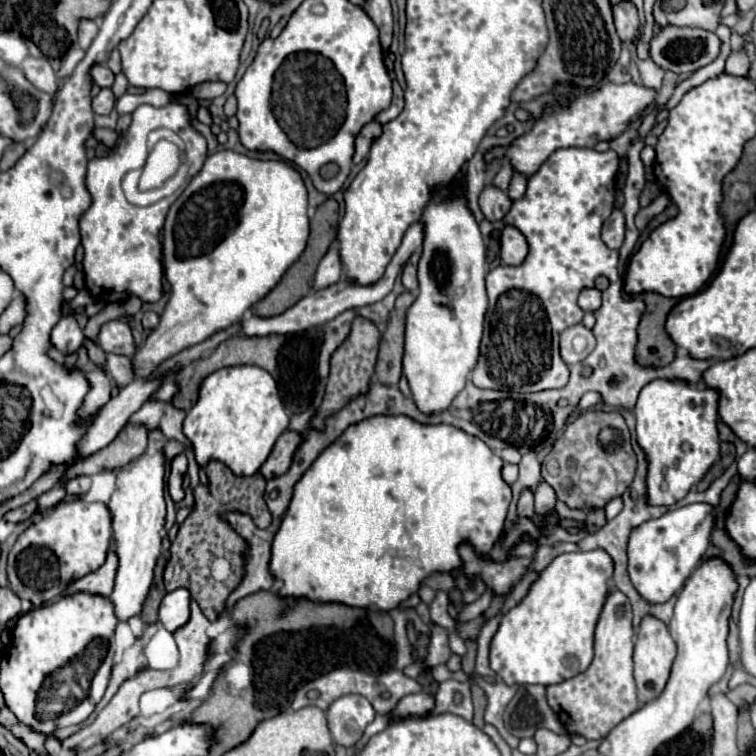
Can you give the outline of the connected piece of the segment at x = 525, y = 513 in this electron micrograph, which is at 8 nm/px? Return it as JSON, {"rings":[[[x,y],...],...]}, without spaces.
{"rings":[[[524,491],[520,495],[520,501],[518,501],[518,517],[532,517],[534,515],[534,495],[530,491]]]}

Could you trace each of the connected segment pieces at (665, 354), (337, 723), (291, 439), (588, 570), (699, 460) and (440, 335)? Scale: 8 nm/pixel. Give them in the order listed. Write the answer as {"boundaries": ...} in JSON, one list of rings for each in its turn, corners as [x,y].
{"boundaries":[[[[642,293],[642,299],[646,303],[646,311],[638,325],[636,361],[644,367],[664,367],[676,355],[676,347],[664,331],[664,321],[678,301],[660,293]]],[[[344,695],[328,707],[326,717],[334,741],[344,747],[352,747],[362,737],[366,725],[374,721],[376,711],[366,697]]],[[[284,431],[284,433],[278,437],[278,441],[276,441],[272,453],[270,453],[268,459],[262,463],[262,467],[260,467],[258,473],[260,473],[266,481],[270,481],[270,479],[274,479],[274,477],[278,477],[278,475],[282,475],[282,473],[286,473],[288,467],[290,467],[290,463],[292,463],[292,455],[294,455],[298,443],[300,443],[300,435],[298,435],[298,433],[294,433],[294,431]]],[[[578,551],[578,553],[562,553],[554,557],[548,567],[538,575],[538,579],[530,585],[526,597],[512,607],[500,621],[500,627],[490,643],[490,669],[506,683],[506,685],[554,685],[564,679],[570,679],[582,673],[592,657],[594,643],[594,627],[604,605],[604,597],[610,591],[612,577],[612,559],[606,551]]],[[[656,379],[640,391],[634,415],[638,445],[642,447],[648,461],[646,499],[650,505],[676,505],[717,461],[720,455],[720,439],[716,429],[716,409],[716,391],[692,389],[682,381]]],[[[448,189],[438,191],[422,215],[424,221],[424,251],[418,263],[420,293],[406,315],[406,351],[404,351],[404,375],[408,377],[412,397],[420,411],[438,413],[450,407],[452,399],[464,389],[468,373],[478,359],[478,347],[482,339],[484,315],[488,309],[488,297],[484,289],[486,279],[486,245],[482,241],[478,223],[474,221],[466,199]]]]}

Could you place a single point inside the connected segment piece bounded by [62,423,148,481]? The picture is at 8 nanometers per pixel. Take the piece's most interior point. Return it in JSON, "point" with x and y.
{"point":[131,442]}

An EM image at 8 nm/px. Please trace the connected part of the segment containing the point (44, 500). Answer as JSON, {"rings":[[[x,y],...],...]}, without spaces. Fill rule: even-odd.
{"rings":[[[54,487],[54,489],[46,491],[46,493],[42,493],[42,495],[38,497],[38,503],[40,503],[40,507],[42,507],[42,509],[50,509],[50,507],[58,505],[58,503],[62,501],[62,497],[64,497],[64,495],[66,495],[64,487]]]}

